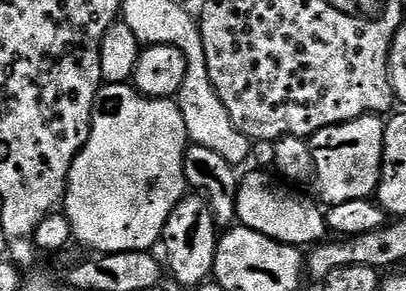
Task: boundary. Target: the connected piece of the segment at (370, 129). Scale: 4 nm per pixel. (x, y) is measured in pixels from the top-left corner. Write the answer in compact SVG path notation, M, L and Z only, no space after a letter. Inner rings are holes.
M377 115L332 125L308 138L309 148L313 150L313 172L315 186L321 192L320 200L332 207L339 203L351 203L355 199L372 198L381 181L384 142L385 121Z

